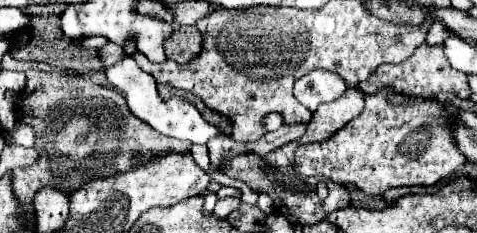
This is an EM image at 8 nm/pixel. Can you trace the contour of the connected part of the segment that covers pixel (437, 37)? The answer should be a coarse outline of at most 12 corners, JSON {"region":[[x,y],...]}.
{"region":[[433,25],[427,33],[425,43],[437,45],[447,39],[443,25]]}

